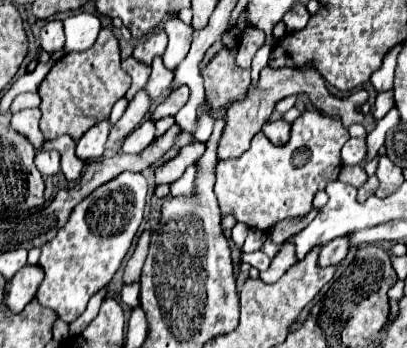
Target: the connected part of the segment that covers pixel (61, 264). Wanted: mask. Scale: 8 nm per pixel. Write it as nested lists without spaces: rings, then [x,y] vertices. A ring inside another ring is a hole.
[[[119,173],[113,181],[97,187],[71,213],[53,241],[41,247],[39,265],[45,269],[45,279],[39,285],[37,299],[43,307],[51,307],[65,323],[75,321],[87,307],[87,301],[105,283],[111,281],[133,237],[143,221],[147,197],[147,181],[141,173]]]

